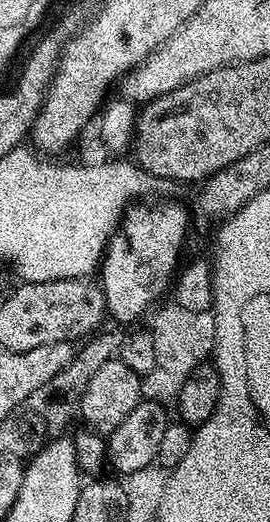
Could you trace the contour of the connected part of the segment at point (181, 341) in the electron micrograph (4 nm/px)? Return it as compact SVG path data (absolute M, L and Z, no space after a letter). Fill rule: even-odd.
M174 301L168 303L159 306L151 316L157 360L154 369L141 380L141 394L163 403L176 397L190 373L213 354L216 343L216 316L212 312L193 313Z

